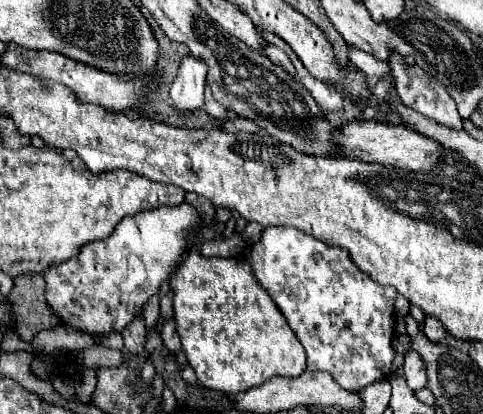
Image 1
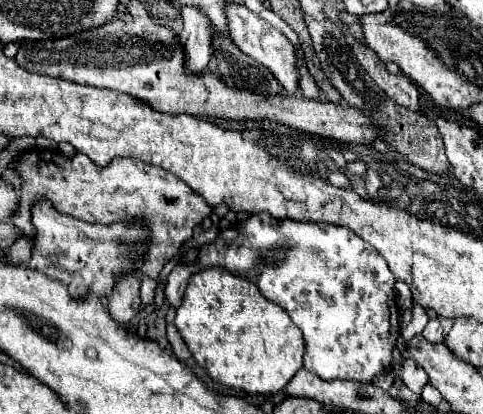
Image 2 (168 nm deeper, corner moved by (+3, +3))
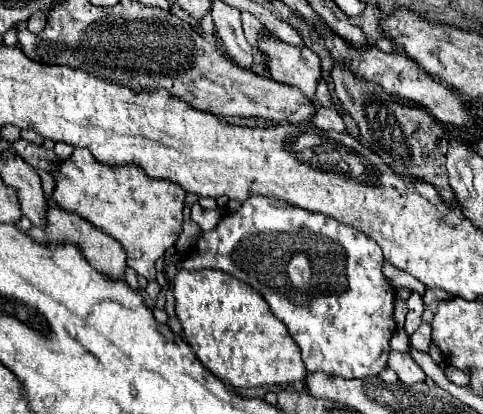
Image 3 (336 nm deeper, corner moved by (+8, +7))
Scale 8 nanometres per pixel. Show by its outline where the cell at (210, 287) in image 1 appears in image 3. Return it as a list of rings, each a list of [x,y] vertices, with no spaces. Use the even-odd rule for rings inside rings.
[[[180,270],[174,278],[176,314],[180,318],[184,338],[192,346],[196,358],[222,382],[234,388],[266,386],[266,384],[290,384],[304,380],[308,376],[304,362],[300,358],[300,348],[276,316],[272,316],[266,300],[248,284],[228,276],[222,270]]]

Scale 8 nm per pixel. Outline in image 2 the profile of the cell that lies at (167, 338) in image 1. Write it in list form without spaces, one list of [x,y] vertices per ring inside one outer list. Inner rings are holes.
[[[265,212],[253,214],[253,216],[249,216],[245,222],[239,222],[239,224],[235,224],[235,226],[223,230],[221,236],[219,236],[215,242],[201,246],[201,254],[199,254],[199,260],[197,260],[195,266],[189,266],[189,268],[175,266],[175,268],[173,268],[173,272],[171,272],[169,278],[167,278],[167,286],[165,286],[165,302],[167,302],[167,306],[177,308],[177,306],[181,304],[181,298],[183,298],[183,292],[185,292],[185,284],[187,284],[187,280],[191,278],[193,272],[197,272],[201,266],[205,268],[205,266],[217,266],[217,264],[219,264],[219,266],[225,266],[229,272],[233,272],[233,274],[237,274],[237,276],[241,276],[241,278],[253,282],[253,284],[261,290],[261,294],[263,294],[267,300],[271,300],[273,304],[281,306],[281,308],[289,314],[289,318],[293,320],[293,324],[295,324],[297,328],[301,328],[303,338],[305,338],[305,346],[307,346],[305,356],[303,356],[303,366],[305,366],[307,370],[315,372],[317,376],[321,376],[321,378],[325,378],[325,380],[341,378],[341,380],[361,380],[361,382],[371,382],[377,374],[383,374],[383,372],[389,372],[389,370],[391,370],[391,360],[393,360],[391,352],[393,352],[395,342],[397,342],[397,338],[399,338],[399,310],[397,310],[397,306],[395,306],[395,276],[393,276],[393,272],[389,270],[389,266],[387,266],[387,262],[383,260],[383,256],[377,254],[377,250],[375,250],[373,246],[369,246],[367,242],[359,240],[359,236],[355,236],[349,228],[341,228],[341,226],[333,226],[333,224],[313,224],[313,222],[295,222],[295,220],[275,220],[275,218],[271,218],[269,214],[265,214]]]

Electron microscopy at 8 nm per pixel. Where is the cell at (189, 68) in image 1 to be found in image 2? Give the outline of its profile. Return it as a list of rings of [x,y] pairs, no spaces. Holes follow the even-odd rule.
[[[183,6],[181,14],[185,28],[179,38],[185,52],[185,70],[189,74],[201,74],[211,58],[211,22],[193,6]]]

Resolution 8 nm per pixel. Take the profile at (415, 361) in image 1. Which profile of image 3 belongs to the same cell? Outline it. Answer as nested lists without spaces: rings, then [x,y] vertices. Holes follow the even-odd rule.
[[[390,352],[388,356],[388,366],[398,374],[400,382],[404,384],[416,384],[424,380],[424,372],[422,368],[412,360],[412,356],[408,352]]]

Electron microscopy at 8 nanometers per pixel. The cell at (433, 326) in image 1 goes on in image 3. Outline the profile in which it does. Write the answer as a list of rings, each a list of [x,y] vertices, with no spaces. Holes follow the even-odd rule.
[[[422,322],[420,328],[410,336],[410,346],[414,350],[420,350],[420,352],[426,352],[428,346],[430,346],[430,338],[432,338],[432,326]]]

